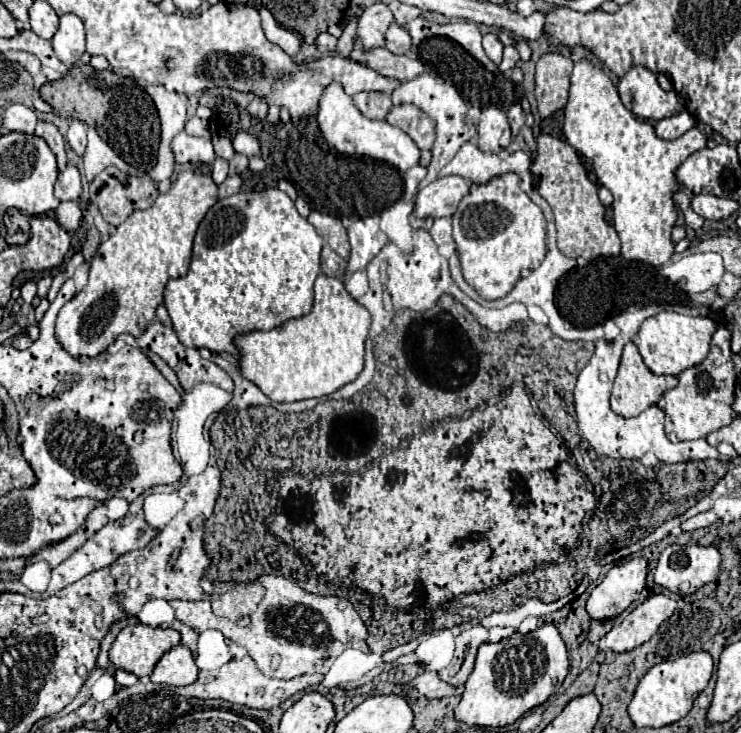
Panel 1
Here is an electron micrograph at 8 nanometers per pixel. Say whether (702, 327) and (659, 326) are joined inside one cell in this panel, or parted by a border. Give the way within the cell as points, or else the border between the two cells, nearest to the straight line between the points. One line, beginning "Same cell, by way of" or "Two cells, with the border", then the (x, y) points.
Same cell, by way of (681, 319)

